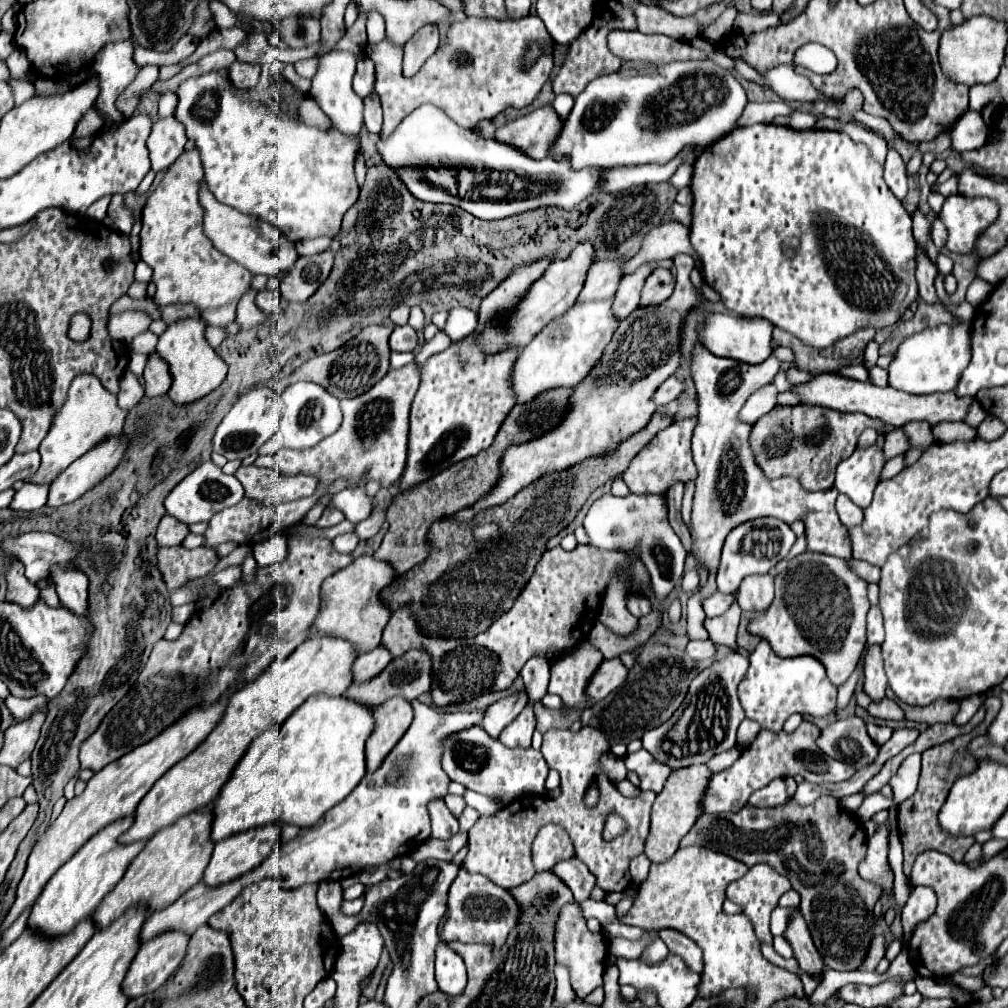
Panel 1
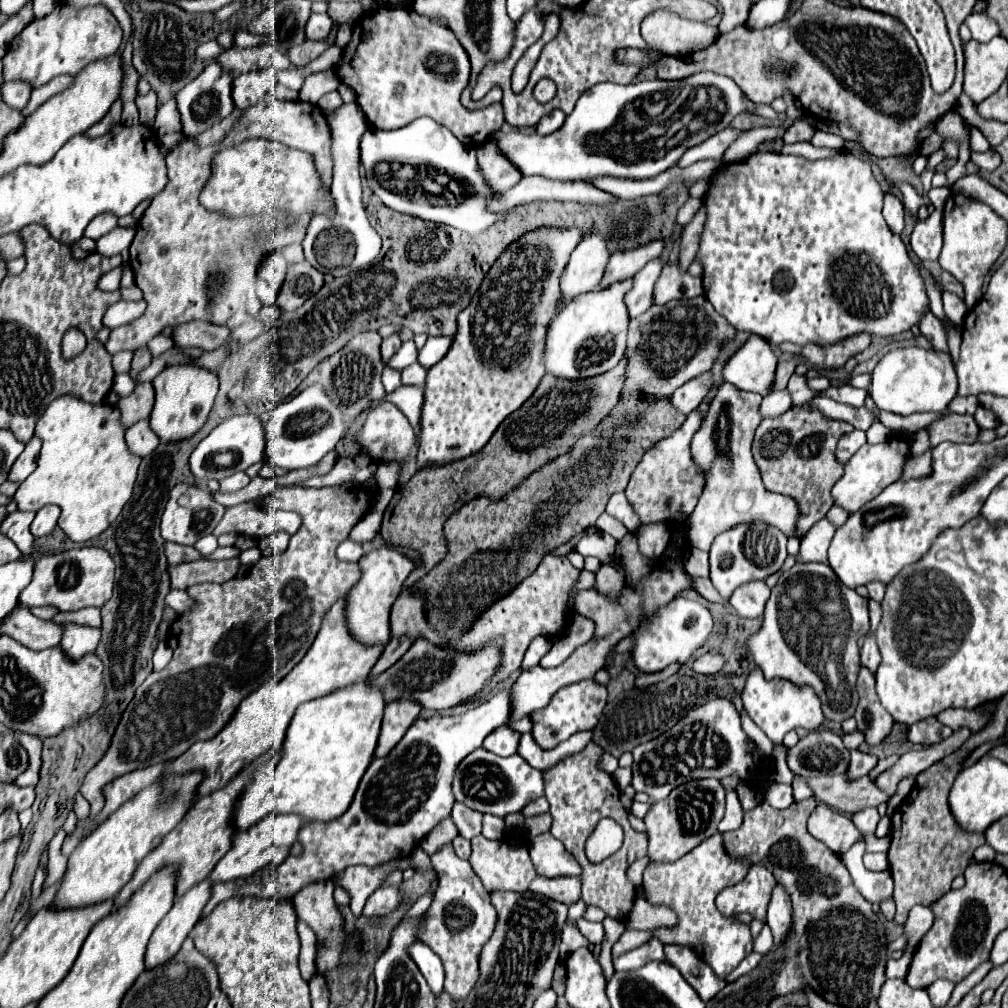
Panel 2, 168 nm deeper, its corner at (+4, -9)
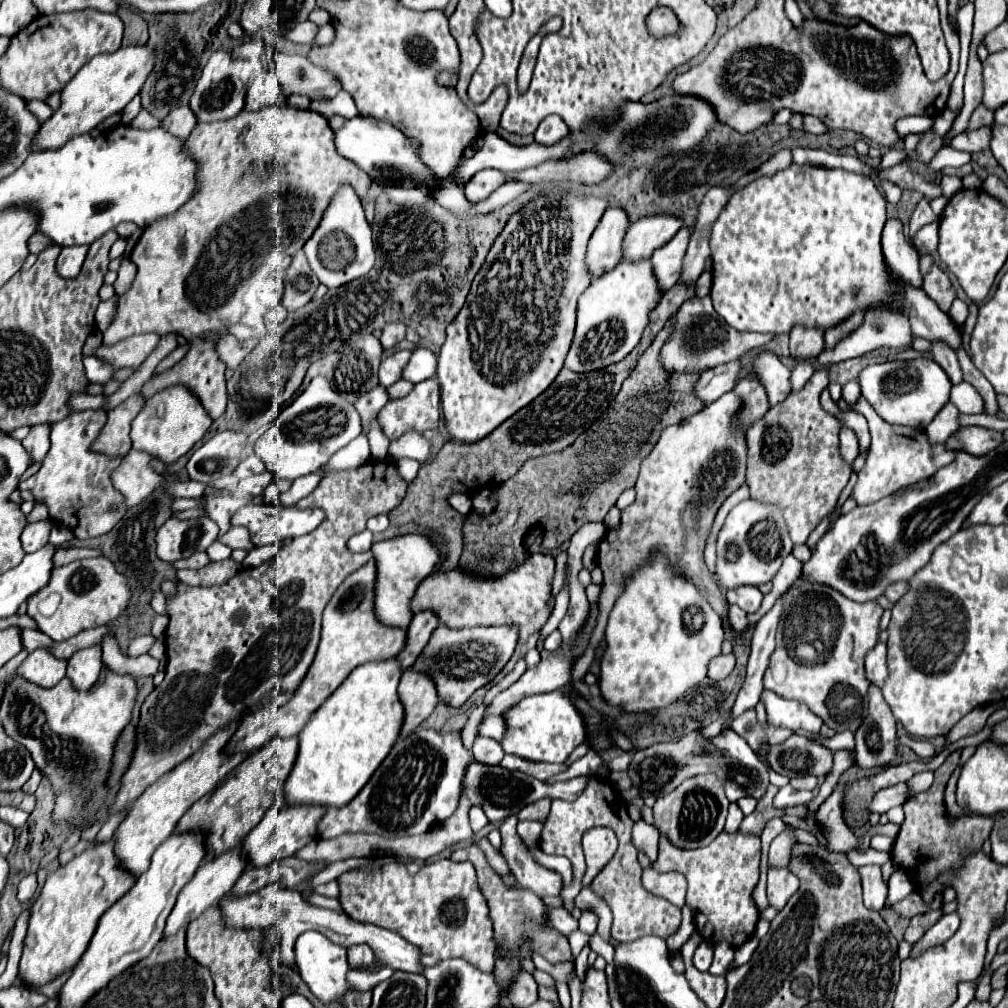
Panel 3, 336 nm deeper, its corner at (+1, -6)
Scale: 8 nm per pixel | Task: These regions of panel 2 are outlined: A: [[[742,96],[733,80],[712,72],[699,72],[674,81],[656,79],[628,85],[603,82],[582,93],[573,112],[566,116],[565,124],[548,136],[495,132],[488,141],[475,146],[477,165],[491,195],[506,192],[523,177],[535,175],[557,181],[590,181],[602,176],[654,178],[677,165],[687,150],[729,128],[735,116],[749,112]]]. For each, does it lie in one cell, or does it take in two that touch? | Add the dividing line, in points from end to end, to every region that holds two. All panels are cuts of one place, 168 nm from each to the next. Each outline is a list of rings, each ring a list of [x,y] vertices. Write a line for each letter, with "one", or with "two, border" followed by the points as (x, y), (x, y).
A: two, border (490, 138), (498, 150), (523, 176)

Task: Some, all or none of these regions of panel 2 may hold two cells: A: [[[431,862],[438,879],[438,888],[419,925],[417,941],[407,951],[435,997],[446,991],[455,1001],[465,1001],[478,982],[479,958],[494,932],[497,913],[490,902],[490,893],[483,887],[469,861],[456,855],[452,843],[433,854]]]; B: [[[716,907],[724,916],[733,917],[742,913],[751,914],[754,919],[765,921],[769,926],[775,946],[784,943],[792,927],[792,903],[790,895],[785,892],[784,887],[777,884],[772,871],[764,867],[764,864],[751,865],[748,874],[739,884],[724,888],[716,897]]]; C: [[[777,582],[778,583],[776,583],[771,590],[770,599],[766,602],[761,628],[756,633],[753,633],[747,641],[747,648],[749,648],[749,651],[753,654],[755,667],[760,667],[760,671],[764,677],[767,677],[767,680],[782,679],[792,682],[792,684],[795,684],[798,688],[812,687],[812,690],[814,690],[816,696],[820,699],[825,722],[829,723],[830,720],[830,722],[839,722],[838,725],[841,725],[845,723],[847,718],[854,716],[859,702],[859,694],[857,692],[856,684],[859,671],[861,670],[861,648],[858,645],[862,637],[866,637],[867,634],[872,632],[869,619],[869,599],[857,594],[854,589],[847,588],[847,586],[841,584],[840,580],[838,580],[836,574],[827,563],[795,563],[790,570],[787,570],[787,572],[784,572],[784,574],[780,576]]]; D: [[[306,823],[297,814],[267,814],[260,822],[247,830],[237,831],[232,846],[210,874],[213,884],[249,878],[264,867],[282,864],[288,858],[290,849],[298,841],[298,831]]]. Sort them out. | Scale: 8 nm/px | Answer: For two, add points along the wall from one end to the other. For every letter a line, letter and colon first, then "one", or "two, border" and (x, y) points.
A: two, border (417, 941), (425, 943), (441, 961), (444, 974), (444, 990)
B: two, border (777, 884), (771, 890), (765, 920)
C: one
D: one

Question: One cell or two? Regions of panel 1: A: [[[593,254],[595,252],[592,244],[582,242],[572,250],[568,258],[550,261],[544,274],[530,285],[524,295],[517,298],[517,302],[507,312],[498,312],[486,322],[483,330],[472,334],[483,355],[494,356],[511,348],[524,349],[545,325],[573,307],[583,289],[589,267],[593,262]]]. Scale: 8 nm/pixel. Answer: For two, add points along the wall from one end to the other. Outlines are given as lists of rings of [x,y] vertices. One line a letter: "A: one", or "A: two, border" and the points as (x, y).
A: one

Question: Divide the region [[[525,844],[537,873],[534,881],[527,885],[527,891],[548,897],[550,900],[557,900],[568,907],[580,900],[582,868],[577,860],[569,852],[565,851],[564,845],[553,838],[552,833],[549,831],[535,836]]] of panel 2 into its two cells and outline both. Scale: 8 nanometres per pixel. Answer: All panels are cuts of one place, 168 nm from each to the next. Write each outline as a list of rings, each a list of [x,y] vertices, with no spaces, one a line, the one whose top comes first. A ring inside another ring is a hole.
[[[549,831],[535,836],[525,844],[537,875],[548,878],[571,875],[581,877],[580,864]]]
[[[537,875],[534,881],[527,885],[527,891],[557,900],[569,907],[580,900],[581,886],[581,879],[576,876],[548,878]]]

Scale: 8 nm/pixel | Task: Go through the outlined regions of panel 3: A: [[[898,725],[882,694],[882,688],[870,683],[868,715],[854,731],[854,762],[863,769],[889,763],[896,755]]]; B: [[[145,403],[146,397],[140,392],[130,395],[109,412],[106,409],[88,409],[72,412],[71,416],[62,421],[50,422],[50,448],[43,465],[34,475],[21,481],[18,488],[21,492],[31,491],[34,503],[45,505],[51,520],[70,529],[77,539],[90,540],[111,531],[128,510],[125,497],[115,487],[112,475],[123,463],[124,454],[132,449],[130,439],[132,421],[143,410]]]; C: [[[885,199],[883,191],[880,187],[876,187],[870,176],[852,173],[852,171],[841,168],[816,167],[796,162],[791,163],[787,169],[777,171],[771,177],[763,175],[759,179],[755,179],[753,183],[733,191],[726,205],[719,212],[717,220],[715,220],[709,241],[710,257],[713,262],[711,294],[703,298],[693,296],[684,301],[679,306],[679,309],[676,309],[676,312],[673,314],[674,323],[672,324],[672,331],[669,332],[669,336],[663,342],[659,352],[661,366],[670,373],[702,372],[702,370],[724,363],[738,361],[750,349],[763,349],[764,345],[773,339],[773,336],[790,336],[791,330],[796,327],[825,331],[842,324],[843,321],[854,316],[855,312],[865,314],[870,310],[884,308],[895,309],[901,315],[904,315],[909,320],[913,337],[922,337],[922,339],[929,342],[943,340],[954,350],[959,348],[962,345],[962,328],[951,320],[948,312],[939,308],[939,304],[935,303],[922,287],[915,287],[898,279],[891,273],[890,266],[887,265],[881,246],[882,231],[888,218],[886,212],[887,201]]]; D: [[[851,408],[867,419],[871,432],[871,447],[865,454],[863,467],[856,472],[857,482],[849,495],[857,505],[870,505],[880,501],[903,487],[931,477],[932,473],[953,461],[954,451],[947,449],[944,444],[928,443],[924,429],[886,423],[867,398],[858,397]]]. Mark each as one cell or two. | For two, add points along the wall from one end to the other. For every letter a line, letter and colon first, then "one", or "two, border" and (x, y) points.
A: one
B: two, border (108, 412), (106, 422), (91, 446), (95, 450), (108, 455), (123, 455)
C: two, border (710, 295), (714, 310), (737, 330), (758, 331), (769, 333), (772, 336)
D: one

